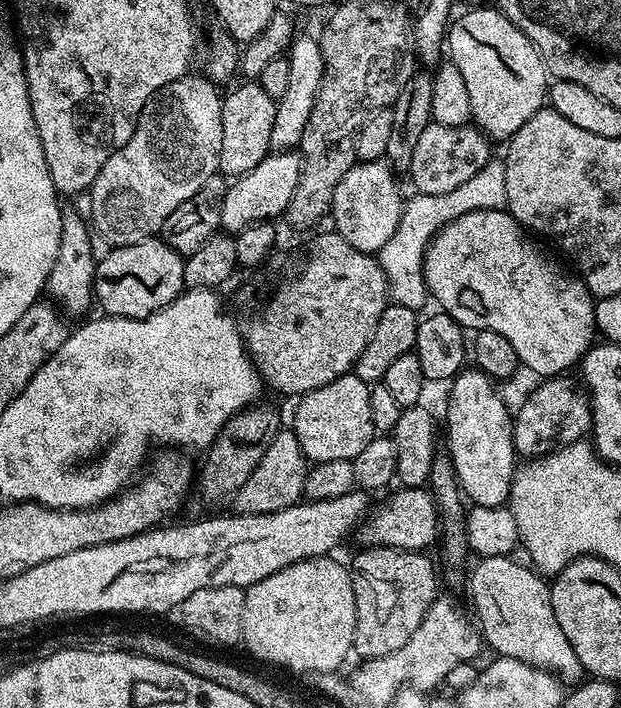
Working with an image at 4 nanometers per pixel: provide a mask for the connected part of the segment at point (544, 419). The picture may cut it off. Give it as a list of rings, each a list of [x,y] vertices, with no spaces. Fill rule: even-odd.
[[[561,374],[545,379],[543,383],[529,391],[524,405],[515,412],[512,422],[512,437],[517,457],[547,456],[549,452],[555,452],[565,444],[583,441],[591,433],[591,399],[587,391],[577,381],[576,385],[570,377],[571,375]]]

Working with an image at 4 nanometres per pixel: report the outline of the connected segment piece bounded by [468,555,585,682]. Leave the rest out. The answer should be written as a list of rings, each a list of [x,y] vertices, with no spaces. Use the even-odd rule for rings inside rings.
[[[507,555],[475,561],[476,569],[468,580],[468,592],[476,607],[474,616],[478,621],[483,643],[487,647],[489,644],[493,653],[509,656],[547,672],[555,672],[561,681],[579,681],[585,671],[578,662],[578,654],[574,654],[574,646],[566,642],[566,634],[562,634],[558,618],[554,618],[549,581],[527,563],[519,564],[514,559]]]

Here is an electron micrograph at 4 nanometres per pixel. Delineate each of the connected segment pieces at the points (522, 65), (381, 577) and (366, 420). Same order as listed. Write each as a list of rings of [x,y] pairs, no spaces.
[[[495,6],[472,8],[469,12],[462,13],[460,17],[456,16],[447,30],[446,52],[448,56],[452,55],[449,56],[451,64],[458,66],[462,79],[466,81],[475,127],[493,141],[511,140],[515,132],[522,130],[522,126],[526,126],[526,122],[530,122],[530,118],[534,118],[534,114],[545,107],[550,87],[548,69],[544,67],[542,58],[530,42],[530,38],[526,38],[520,27],[510,22],[510,18],[506,18],[499,8]]]
[[[397,548],[359,549],[361,552],[350,563],[352,585],[356,595],[356,629],[352,639],[355,655],[364,660],[373,660],[386,654],[394,654],[394,650],[402,650],[406,642],[410,642],[410,634],[418,630],[422,618],[427,614],[428,607],[438,595],[436,589],[436,568],[427,560],[424,552],[407,552]]]
[[[354,374],[334,378],[326,386],[299,397],[296,413],[292,416],[291,431],[296,433],[305,457],[309,461],[338,462],[355,460],[374,439],[371,422],[370,386]]]

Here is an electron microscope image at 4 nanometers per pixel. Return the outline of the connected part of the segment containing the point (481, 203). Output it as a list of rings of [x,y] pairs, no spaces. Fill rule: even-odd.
[[[496,158],[489,160],[486,167],[474,174],[474,178],[462,182],[458,190],[450,190],[450,194],[416,194],[413,197],[412,201],[404,204],[398,230],[394,238],[390,238],[390,242],[380,248],[378,259],[388,279],[391,303],[420,310],[430,300],[428,283],[424,281],[424,256],[428,253],[428,245],[441,229],[462,218],[464,214],[505,207],[506,174],[503,163]]]

